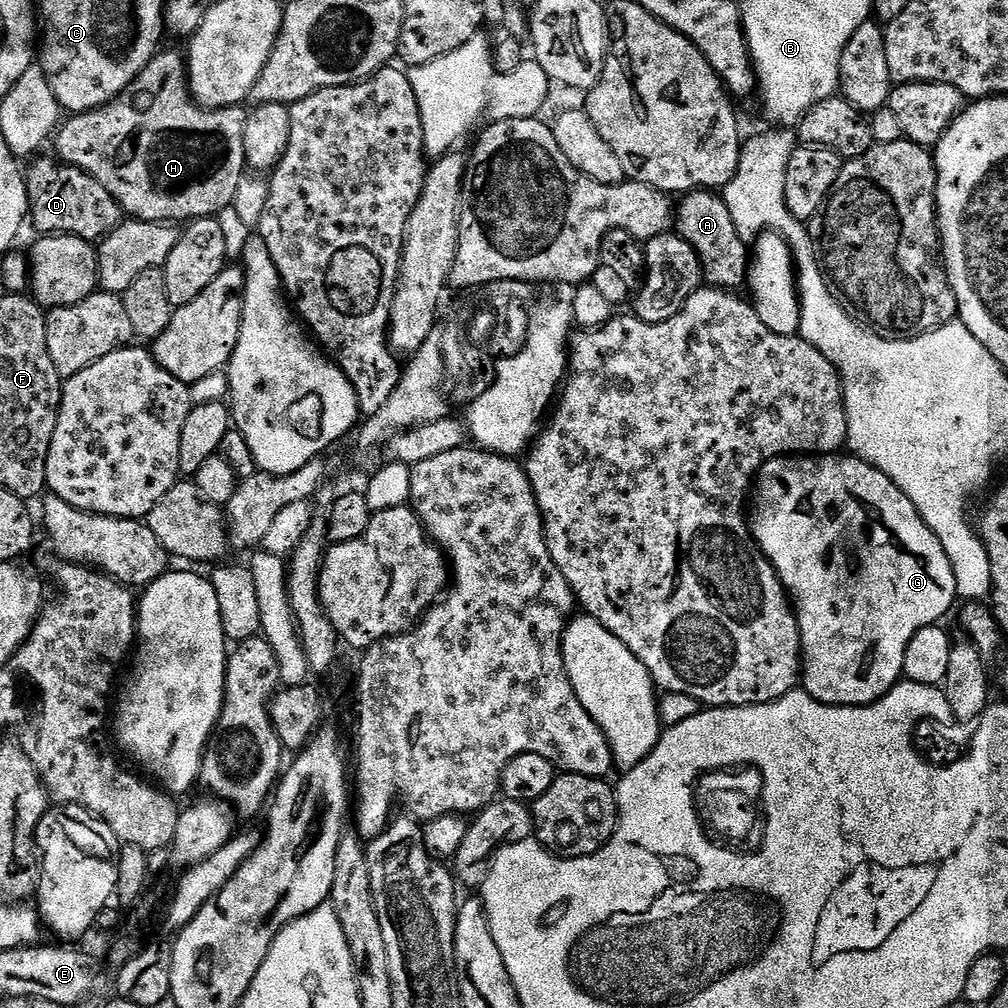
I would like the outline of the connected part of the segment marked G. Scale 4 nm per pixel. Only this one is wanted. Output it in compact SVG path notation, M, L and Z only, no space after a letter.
M789 454L786 456L776 456L770 462L766 462L760 468L760 471L757 472L754 481L754 500L755 496L756 505L753 508L751 505L750 508L750 531L755 547L764 553L764 557L772 563L772 568L778 574L778 578L784 583L784 591L788 593L791 607L796 614L796 621L800 627L803 691L809 692L818 702L834 704L842 708L859 708L881 700L895 684L901 683L904 676L904 655L906 654L906 646L910 646L910 638L914 638L914 634L918 634L918 630L939 625L941 623L940 619L951 610L952 603L957 603L958 597L956 595L956 583L954 582L954 570L950 566L950 558L946 558L946 550L942 550L942 542L938 542L938 538L934 538L930 526L926 526L926 522L922 522L918 510L914 510L914 502L910 502L910 498L906 498L906 494L902 494L902 490L898 490L898 486L894 486L894 482L890 482L890 478L886 478L886 474L882 474L874 466L862 462L857 456L851 454Z

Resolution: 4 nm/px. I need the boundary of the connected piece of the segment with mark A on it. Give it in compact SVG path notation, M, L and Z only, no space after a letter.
M701 190L689 192L681 200L684 201L674 208L674 228L696 252L703 283L725 290L743 289L748 279L750 248L738 234L738 226L734 226L734 218L730 218L723 195L712 190Z

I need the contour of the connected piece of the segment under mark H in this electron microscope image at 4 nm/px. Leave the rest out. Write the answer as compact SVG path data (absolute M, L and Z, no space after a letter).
M157 51L155 58L126 86L126 90L121 96L115 96L109 104L104 104L101 108L96 108L92 112L78 112L69 115L67 119L59 125L58 131L54 136L54 145L56 144L55 155L63 163L73 164L75 168L80 168L83 172L89 172L95 180L102 182L110 190L110 194L115 196L121 209L131 219L144 220L148 224L166 224L169 222L191 222L193 220L203 220L205 218L215 217L223 208L232 207L232 199L235 190L241 179L246 176L246 165L244 162L244 121L246 112L243 107L234 108L202 108L192 99L191 92L188 91L188 80L186 73L186 56L183 51L164 52Z

